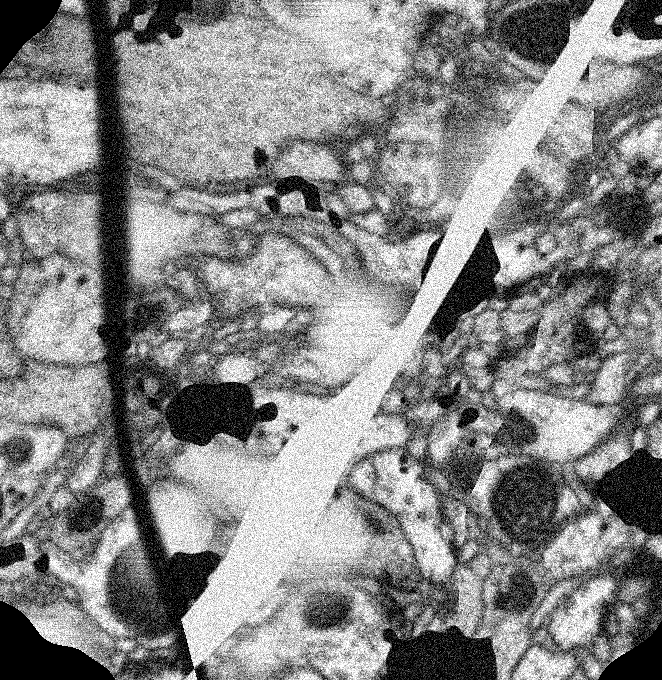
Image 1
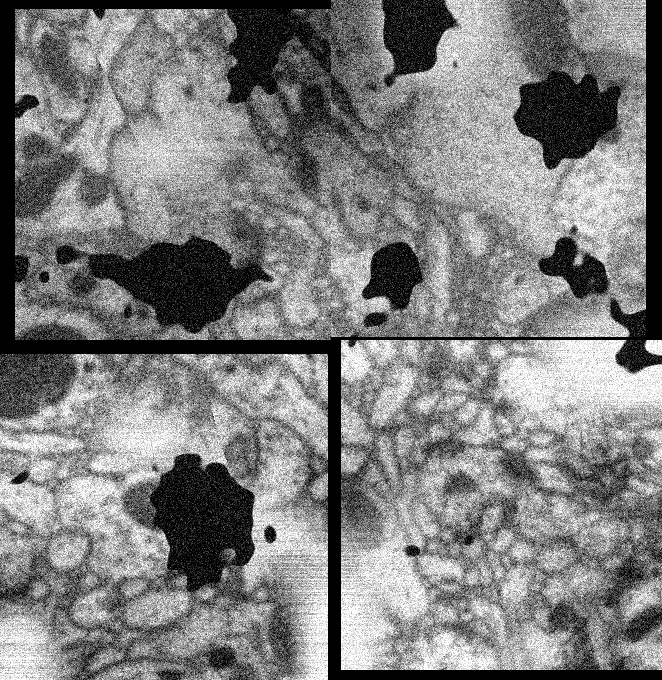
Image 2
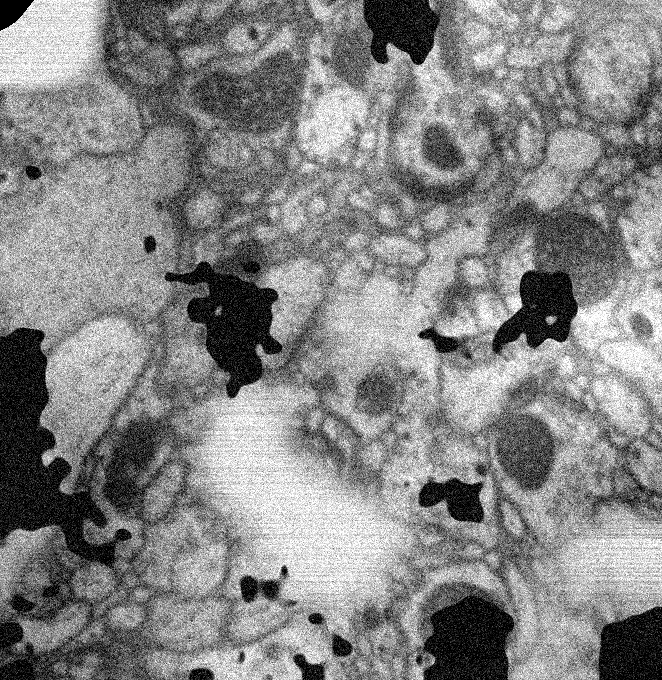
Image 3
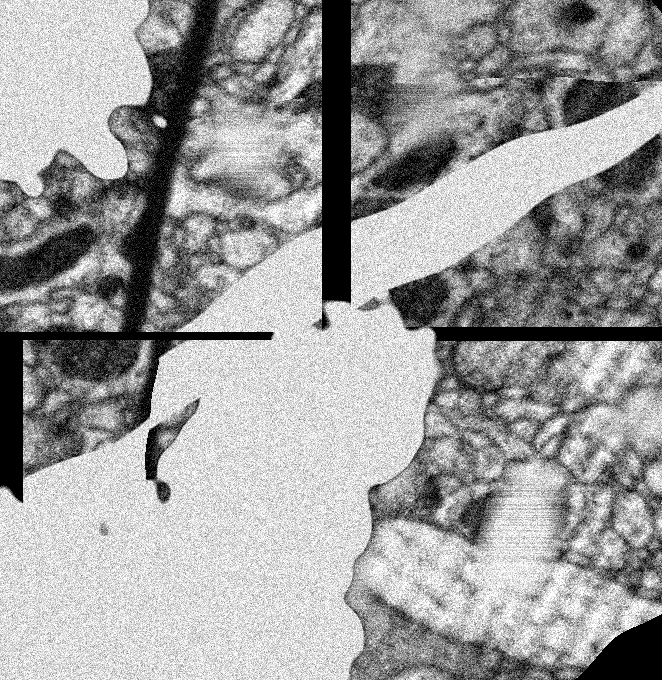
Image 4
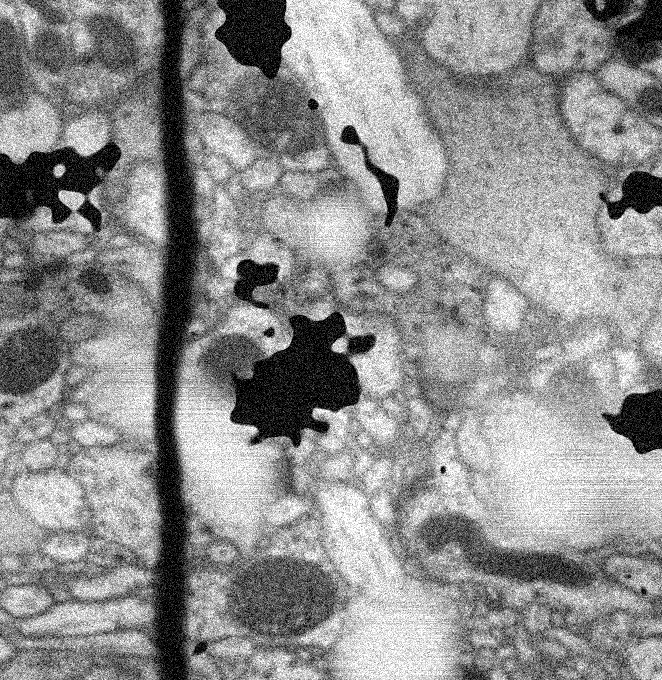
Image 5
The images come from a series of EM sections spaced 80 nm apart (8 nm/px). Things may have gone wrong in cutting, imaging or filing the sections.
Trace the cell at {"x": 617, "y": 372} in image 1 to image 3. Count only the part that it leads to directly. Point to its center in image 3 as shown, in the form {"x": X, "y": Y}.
{"x": 530, "y": 140}

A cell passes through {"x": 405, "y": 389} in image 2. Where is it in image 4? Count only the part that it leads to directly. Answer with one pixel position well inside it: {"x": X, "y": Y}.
{"x": 199, "y": 226}

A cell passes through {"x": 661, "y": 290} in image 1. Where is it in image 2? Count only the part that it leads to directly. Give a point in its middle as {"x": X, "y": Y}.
{"x": 560, "y": 555}

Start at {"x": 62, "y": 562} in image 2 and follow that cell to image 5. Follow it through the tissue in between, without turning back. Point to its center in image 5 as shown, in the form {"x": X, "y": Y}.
{"x": 63, "y": 548}

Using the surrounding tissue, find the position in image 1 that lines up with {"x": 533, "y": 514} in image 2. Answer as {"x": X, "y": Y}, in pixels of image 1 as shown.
{"x": 627, "y": 292}

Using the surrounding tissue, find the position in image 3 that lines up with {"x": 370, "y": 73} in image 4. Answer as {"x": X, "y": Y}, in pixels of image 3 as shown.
{"x": 542, "y": 466}

